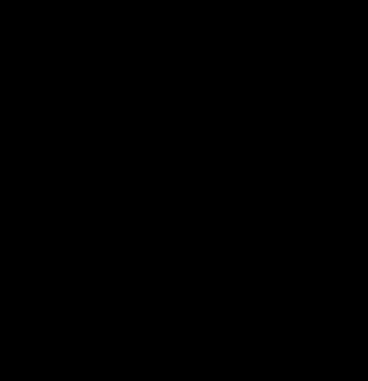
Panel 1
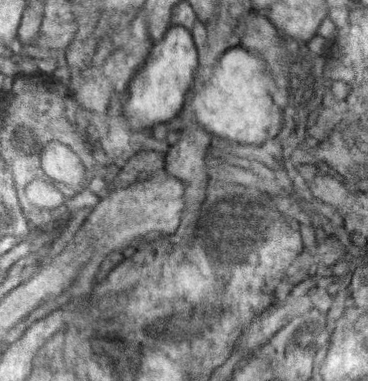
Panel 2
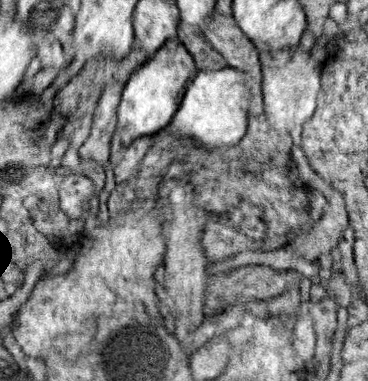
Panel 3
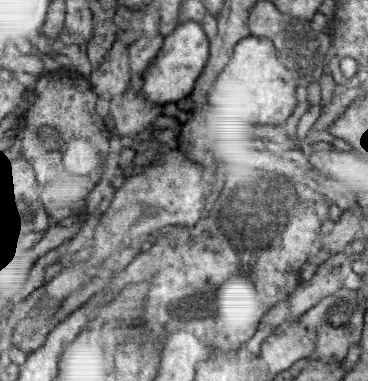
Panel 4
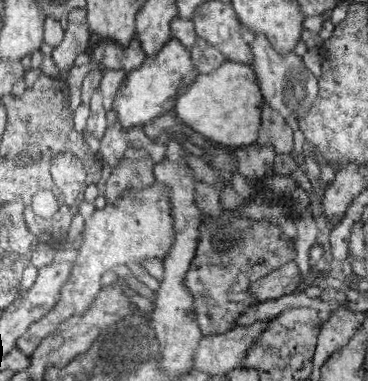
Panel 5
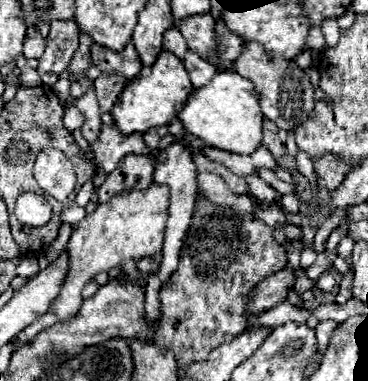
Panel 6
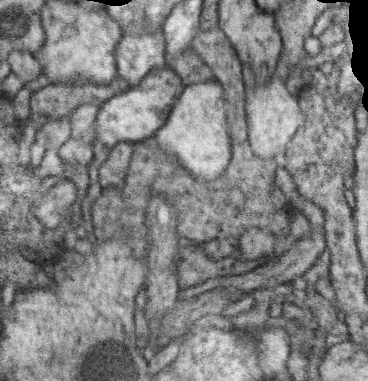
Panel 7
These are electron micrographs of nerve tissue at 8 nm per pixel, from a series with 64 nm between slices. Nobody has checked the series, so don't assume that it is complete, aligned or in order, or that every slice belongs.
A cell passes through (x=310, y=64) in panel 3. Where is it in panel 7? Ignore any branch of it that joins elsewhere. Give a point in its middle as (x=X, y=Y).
(x=274, y=117)

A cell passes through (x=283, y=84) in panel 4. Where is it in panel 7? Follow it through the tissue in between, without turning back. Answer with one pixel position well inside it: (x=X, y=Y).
(x=198, y=136)

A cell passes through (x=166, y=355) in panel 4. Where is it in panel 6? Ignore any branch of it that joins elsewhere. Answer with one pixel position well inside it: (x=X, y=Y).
(x=153, y=374)

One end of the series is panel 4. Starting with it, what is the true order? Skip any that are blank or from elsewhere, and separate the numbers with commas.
4, 2, 6, 5, 3, 7

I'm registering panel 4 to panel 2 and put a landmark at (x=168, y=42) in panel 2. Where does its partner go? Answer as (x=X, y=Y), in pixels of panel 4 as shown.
(x=179, y=38)

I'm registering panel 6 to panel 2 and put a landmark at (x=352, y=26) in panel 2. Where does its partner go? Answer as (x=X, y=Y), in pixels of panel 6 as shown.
(x=340, y=34)

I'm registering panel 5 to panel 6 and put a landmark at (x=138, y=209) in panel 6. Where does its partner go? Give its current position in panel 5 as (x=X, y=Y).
(x=145, y=202)

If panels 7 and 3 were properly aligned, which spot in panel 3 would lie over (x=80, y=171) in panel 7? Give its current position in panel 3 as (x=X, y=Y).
(x=98, y=170)

